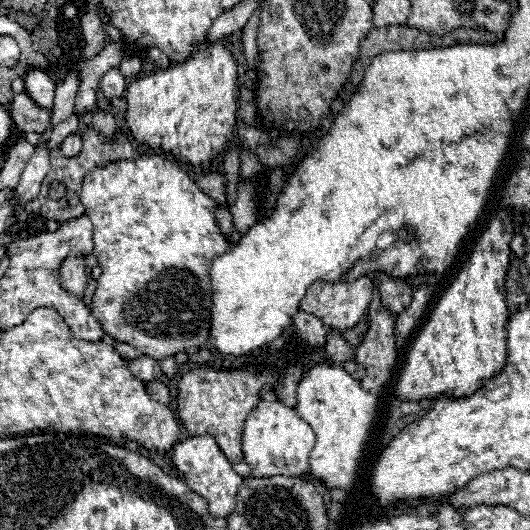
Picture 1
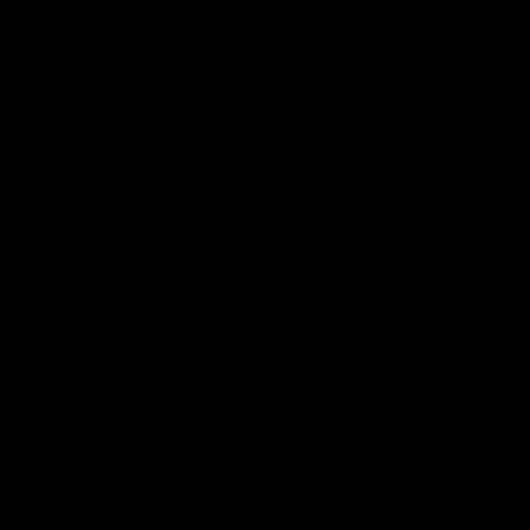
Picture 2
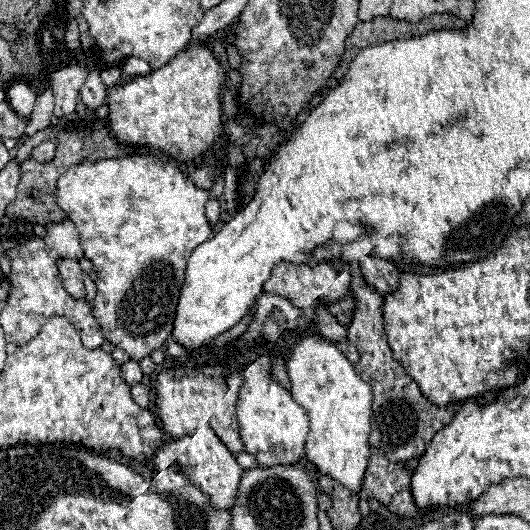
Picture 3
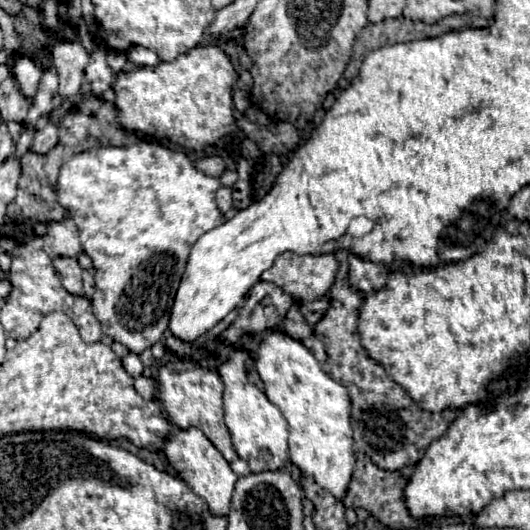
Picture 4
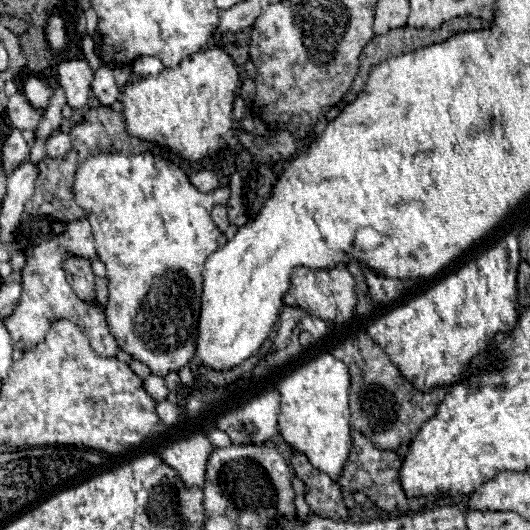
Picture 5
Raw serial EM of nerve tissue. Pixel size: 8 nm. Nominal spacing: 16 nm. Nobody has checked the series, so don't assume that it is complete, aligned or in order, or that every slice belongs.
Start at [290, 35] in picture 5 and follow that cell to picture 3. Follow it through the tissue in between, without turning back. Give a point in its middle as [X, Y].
[294, 32]

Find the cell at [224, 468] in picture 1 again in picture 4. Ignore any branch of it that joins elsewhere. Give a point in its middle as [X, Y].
[201, 464]

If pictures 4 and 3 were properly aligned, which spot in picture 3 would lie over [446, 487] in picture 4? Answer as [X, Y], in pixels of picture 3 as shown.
[447, 476]

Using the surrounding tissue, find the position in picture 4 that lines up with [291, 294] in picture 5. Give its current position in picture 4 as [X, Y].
[270, 272]

